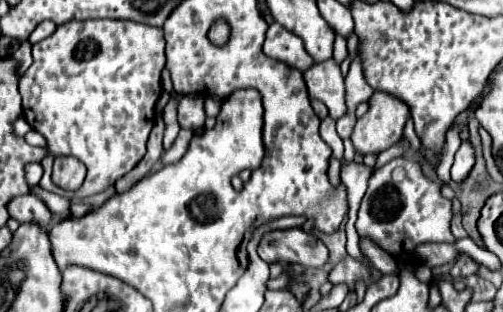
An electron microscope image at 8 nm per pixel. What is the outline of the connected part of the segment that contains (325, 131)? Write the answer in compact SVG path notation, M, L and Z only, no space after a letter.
M328 117L322 119L322 123L320 123L320 135L332 147L334 157L336 159L342 159L342 139L338 137L338 133L334 129L334 121L332 119L328 119Z

